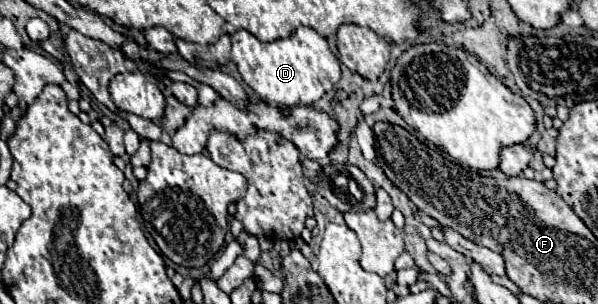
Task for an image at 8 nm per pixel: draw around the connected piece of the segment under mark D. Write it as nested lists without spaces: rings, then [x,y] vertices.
[[[300,27],[292,37],[278,39],[272,43],[262,43],[252,33],[240,29],[232,35],[232,61],[238,65],[238,73],[242,75],[244,83],[248,83],[262,101],[270,105],[290,107],[290,105],[312,105],[316,103],[326,91],[330,91],[340,81],[340,61],[330,51],[330,45],[324,37],[320,37],[310,27]]]

